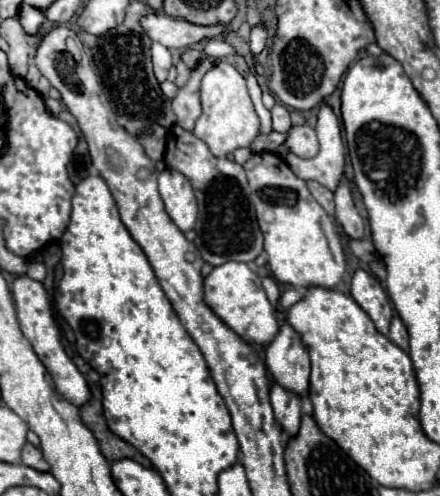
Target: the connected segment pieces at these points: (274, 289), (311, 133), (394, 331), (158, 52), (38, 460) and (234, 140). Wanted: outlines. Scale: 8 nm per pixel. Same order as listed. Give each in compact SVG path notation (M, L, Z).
M267 276L262 279L262 287L265 290L271 305L274 308L277 308L277 302L281 295L279 284L272 277Z
M310 125L290 127L286 141L278 147L278 153L280 155L294 153L294 155L304 157L304 159L314 157L318 153L318 137L316 137L314 127L310 127Z
M394 315L392 323L390 323L388 339L390 339L392 343L396 343L400 349L408 351L408 331L406 331L406 327L402 325L402 321L400 321L400 317L398 317L398 315Z
M152 43L152 63L154 63L154 75L158 83L164 83L168 77L168 71L172 67L172 53L168 47L160 43Z
M26 443L24 449L22 449L22 463L28 465L28 467L32 467L32 469L36 469L36 471L42 471L42 473L50 471L50 465L44 461L40 449L34 447L34 445L30 445L30 443Z
M216 63L202 79L202 115L196 121L194 135L202 139L216 157L228 157L240 147L250 147L250 143L260 133L260 119L250 101L246 79L228 63Z

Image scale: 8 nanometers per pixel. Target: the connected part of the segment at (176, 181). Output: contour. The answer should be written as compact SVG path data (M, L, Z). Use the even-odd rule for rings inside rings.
M164 169L158 177L158 189L160 189L162 201L166 205L166 213L170 215L170 219L182 231L194 229L198 203L196 203L190 179L178 173L176 169Z

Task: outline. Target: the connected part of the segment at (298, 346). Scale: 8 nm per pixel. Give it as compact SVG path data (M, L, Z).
M282 323L278 335L266 347L266 367L274 381L282 383L282 387L290 387L290 391L298 391L298 395L308 393L308 351L290 323Z

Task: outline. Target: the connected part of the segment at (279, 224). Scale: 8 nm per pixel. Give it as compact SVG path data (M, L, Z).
M270 151L256 153L250 161L244 163L244 169L250 181L258 225L264 233L268 265L276 281L296 289L334 289L342 279L344 265L336 263L328 249L328 241L320 229L320 217L324 211L310 195L306 181L296 177L284 159Z

